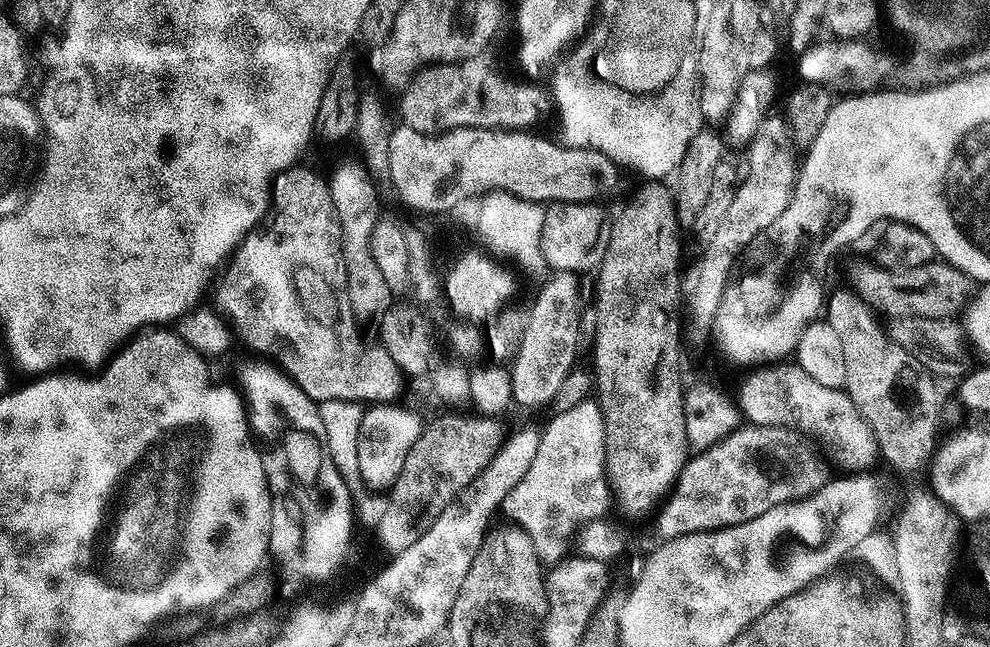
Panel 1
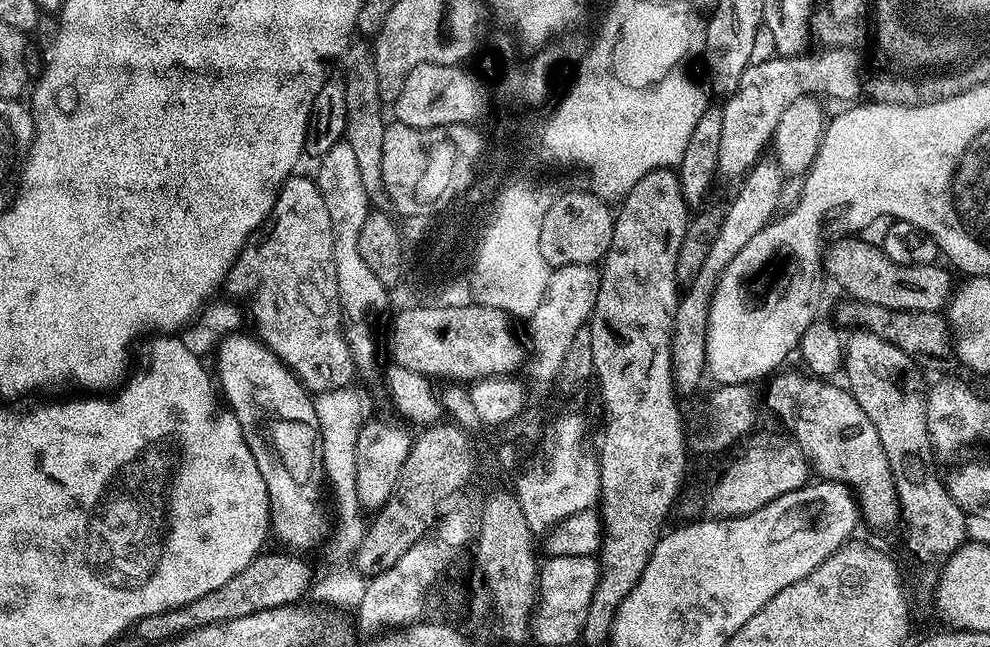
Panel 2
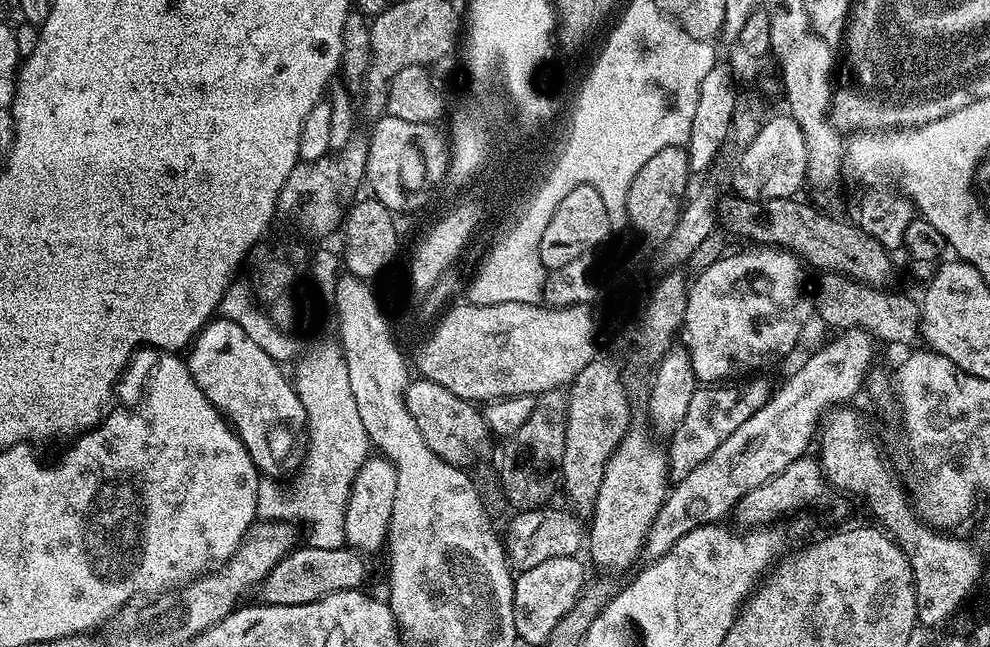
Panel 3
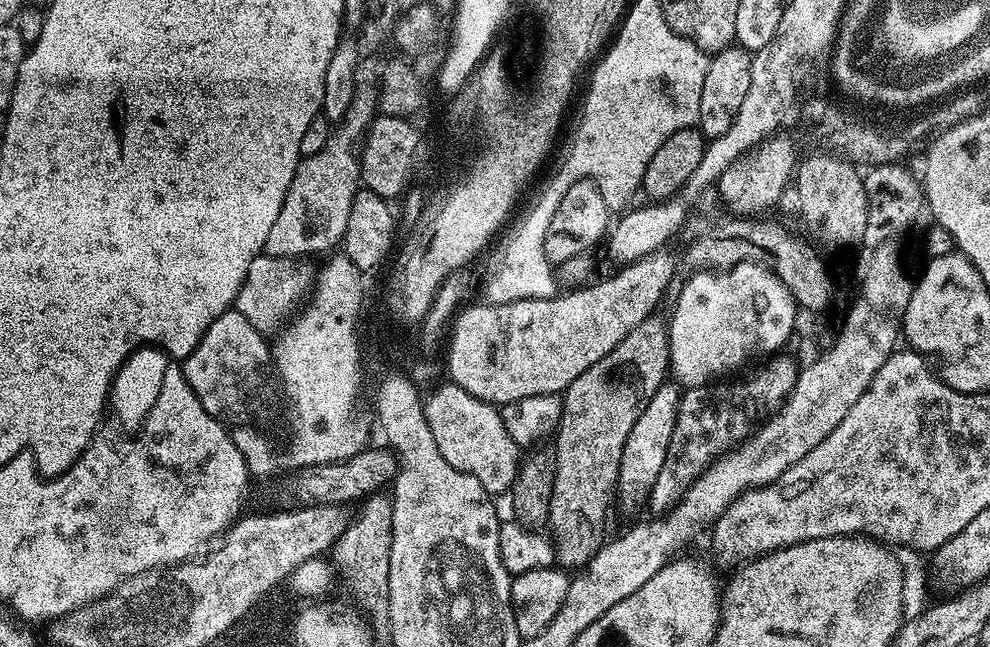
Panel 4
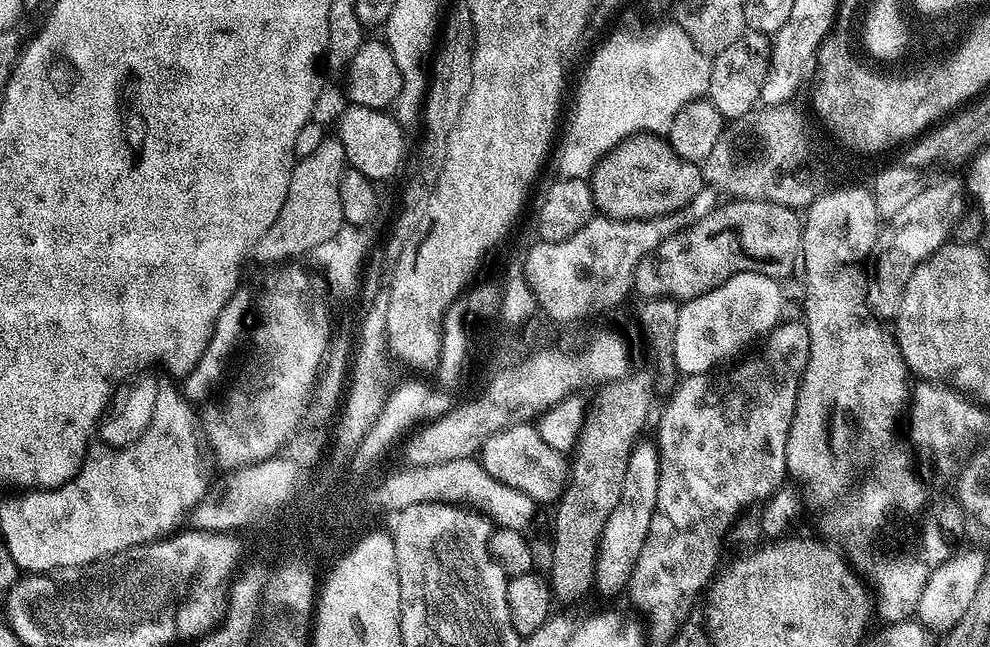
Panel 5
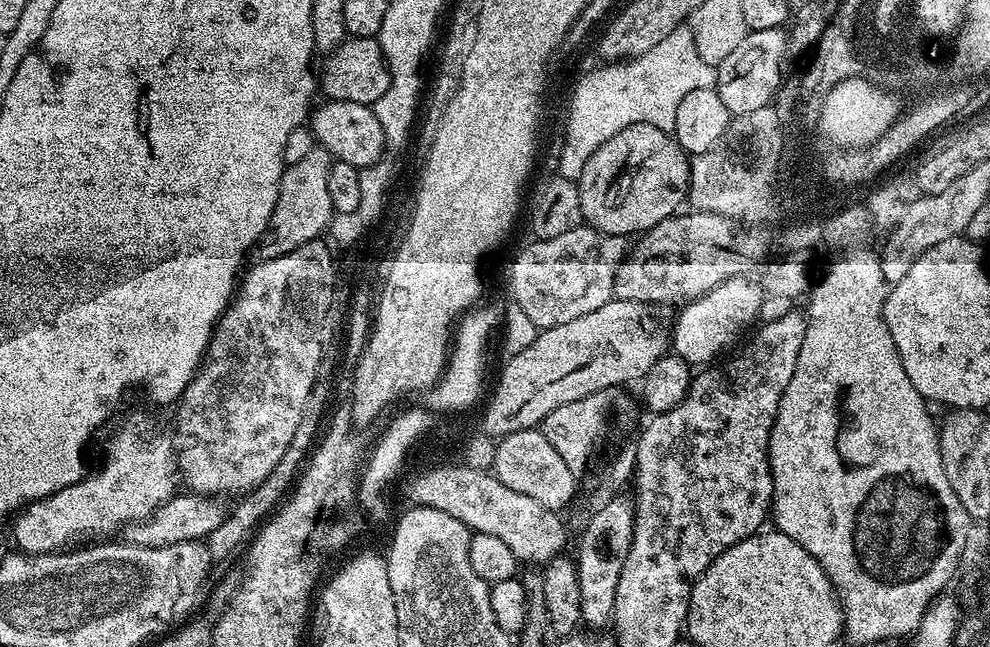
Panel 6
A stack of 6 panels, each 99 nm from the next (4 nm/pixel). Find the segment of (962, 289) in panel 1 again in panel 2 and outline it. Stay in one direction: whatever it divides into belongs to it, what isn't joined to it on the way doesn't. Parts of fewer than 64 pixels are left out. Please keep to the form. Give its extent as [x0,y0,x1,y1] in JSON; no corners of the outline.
[822,236,954,313]

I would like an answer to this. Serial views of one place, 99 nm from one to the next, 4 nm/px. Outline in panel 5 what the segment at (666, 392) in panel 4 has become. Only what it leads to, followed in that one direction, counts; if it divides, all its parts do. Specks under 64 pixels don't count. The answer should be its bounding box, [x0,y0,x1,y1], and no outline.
[595,439,660,590]

